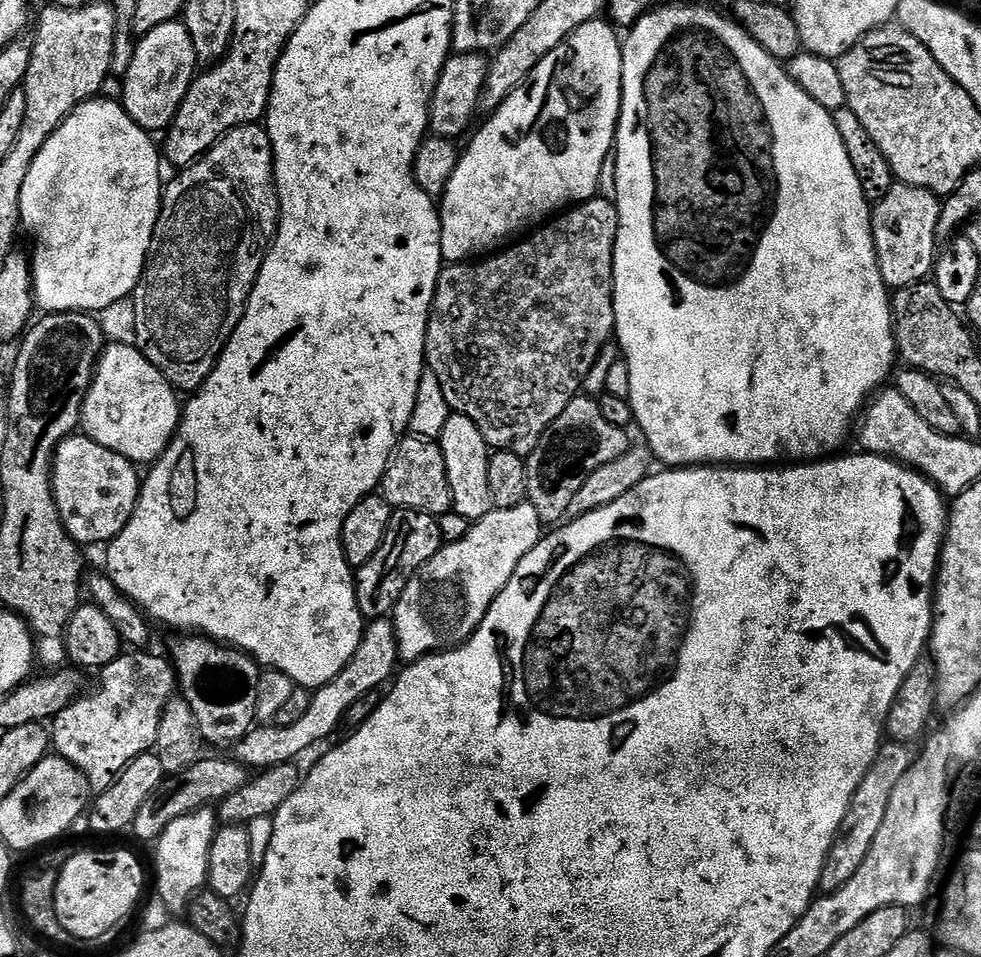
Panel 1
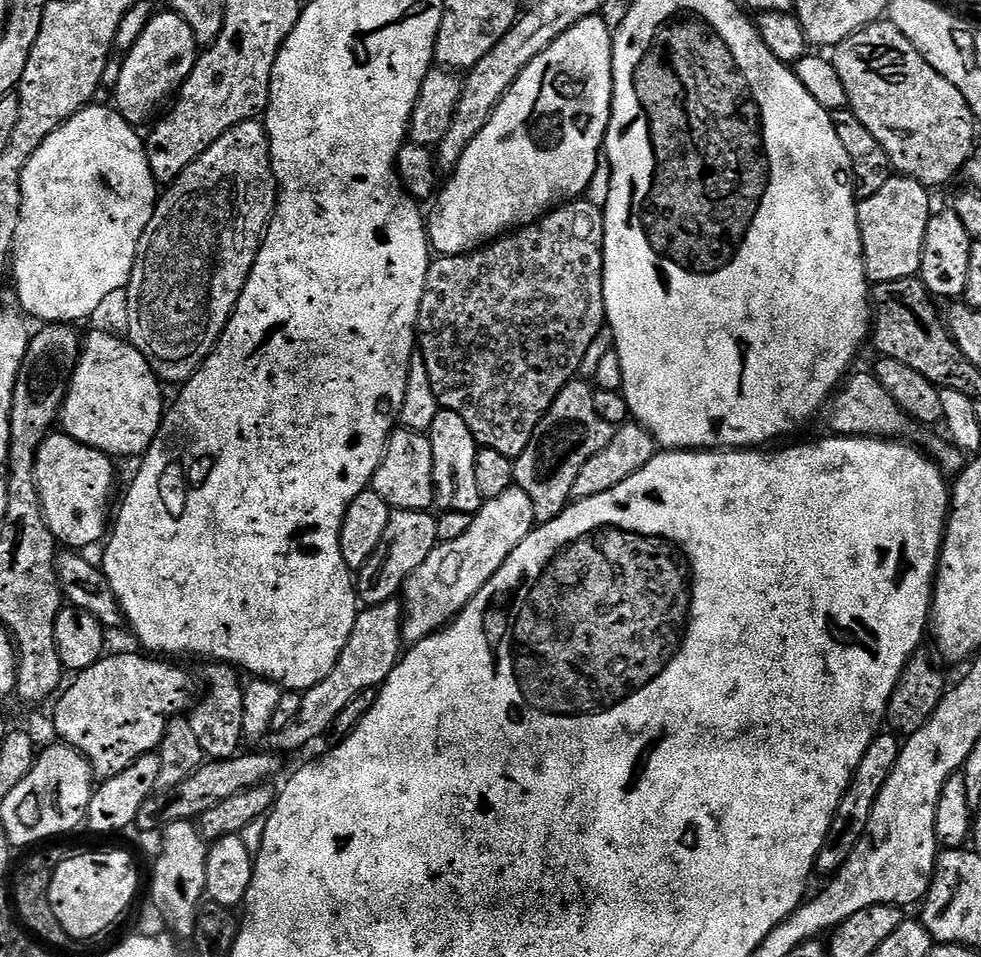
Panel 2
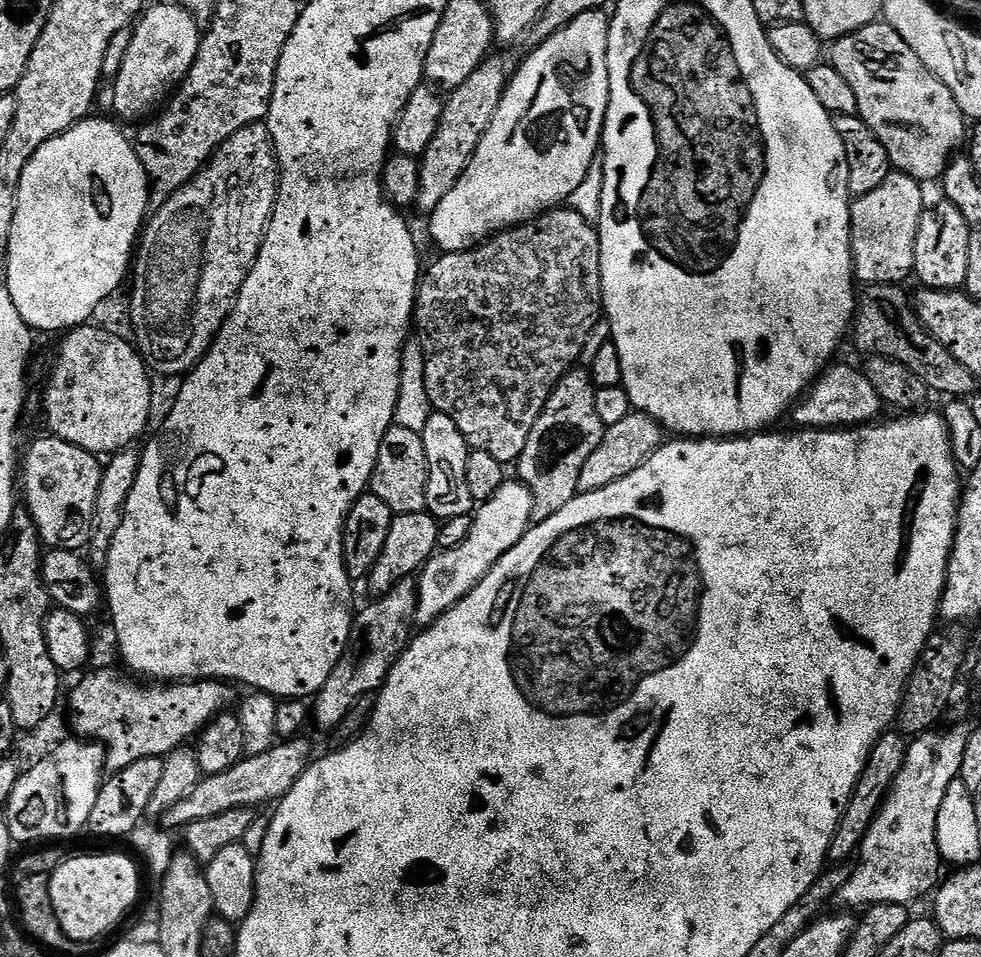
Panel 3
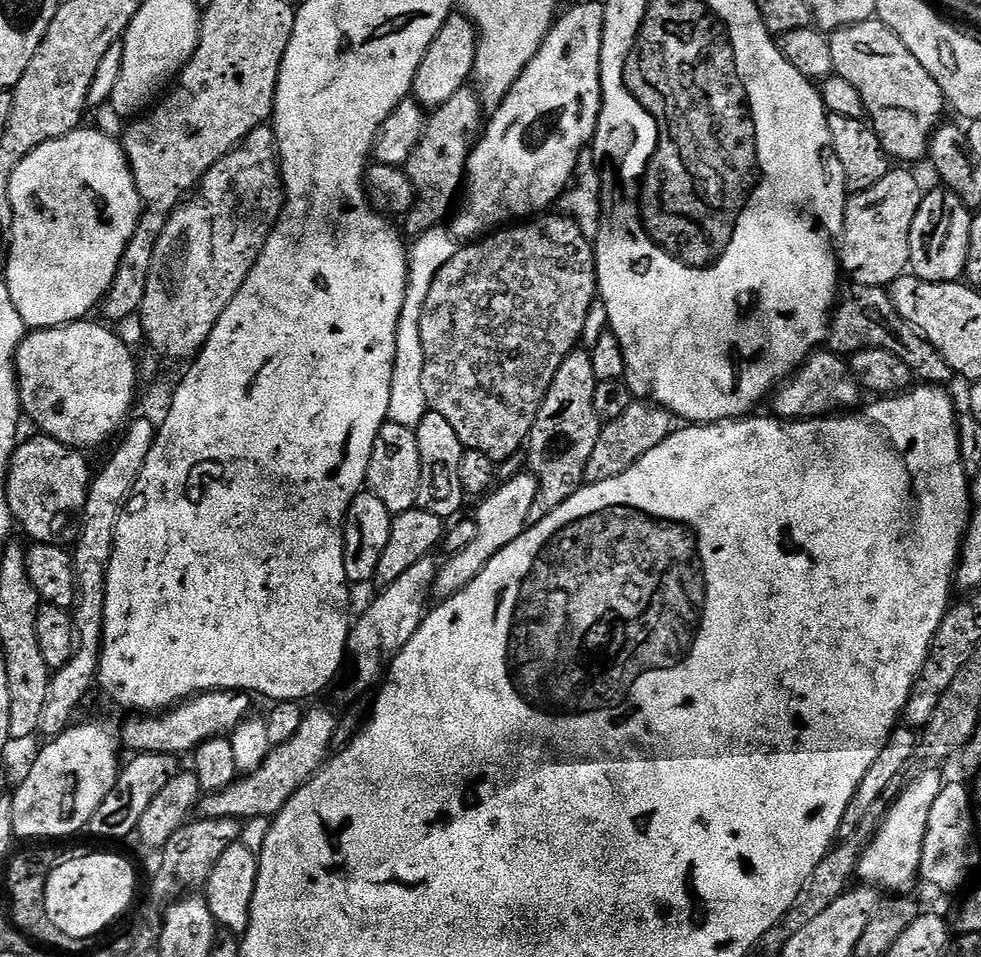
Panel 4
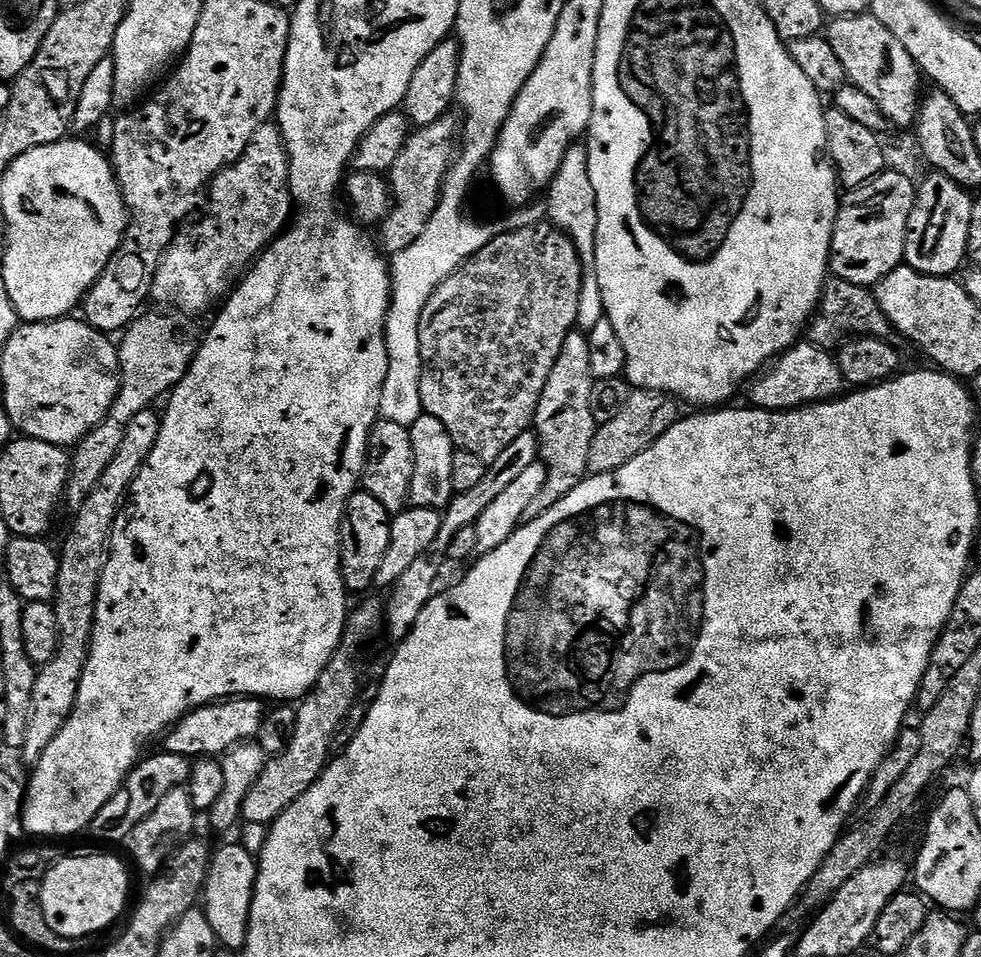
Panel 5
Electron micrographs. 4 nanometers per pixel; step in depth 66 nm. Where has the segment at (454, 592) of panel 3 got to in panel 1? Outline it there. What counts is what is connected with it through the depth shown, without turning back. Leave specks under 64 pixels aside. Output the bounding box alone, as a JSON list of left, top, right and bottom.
[390,502,541,661]

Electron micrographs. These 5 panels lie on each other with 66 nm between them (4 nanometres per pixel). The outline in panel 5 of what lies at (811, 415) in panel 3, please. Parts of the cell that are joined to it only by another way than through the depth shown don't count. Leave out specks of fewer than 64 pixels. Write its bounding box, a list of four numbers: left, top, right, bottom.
[747,342,845,412]

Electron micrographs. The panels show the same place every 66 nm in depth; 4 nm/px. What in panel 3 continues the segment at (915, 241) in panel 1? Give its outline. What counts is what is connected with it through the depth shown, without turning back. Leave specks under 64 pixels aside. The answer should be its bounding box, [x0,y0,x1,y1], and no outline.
[852,171,926,285]

